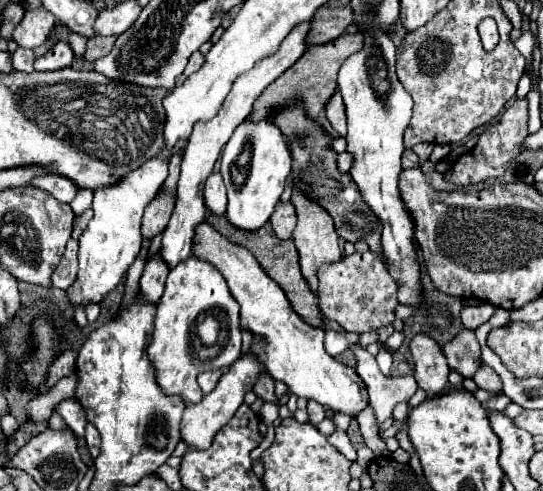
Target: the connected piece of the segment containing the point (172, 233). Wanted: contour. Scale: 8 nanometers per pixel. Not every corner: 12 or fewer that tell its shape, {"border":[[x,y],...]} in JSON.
{"border":[[309,22],[237,76],[221,110],[185,146],[159,256],[191,256],[203,184],[257,96],[305,52]]}

